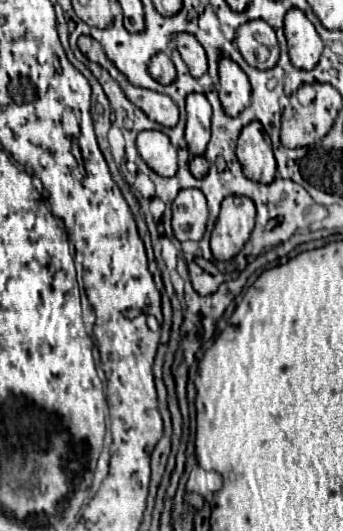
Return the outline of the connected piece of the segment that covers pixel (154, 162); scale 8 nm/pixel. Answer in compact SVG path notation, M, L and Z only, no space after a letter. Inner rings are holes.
M141 131L137 135L137 151L141 159L161 177L173 177L177 173L177 151L169 143L169 137L161 131Z

